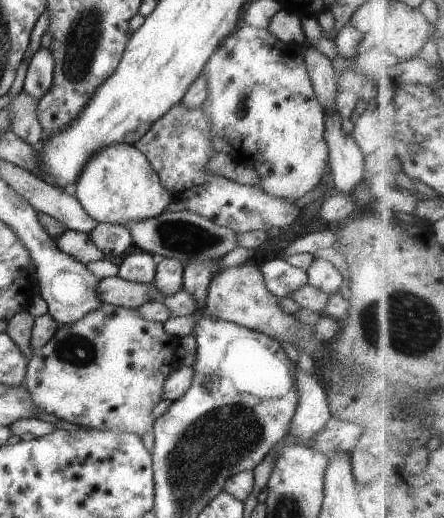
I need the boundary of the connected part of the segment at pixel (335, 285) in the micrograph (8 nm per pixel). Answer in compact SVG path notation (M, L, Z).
M313 259L305 273L307 285L322 291L327 296L332 295L332 293L344 293L346 290L340 273L328 261Z

